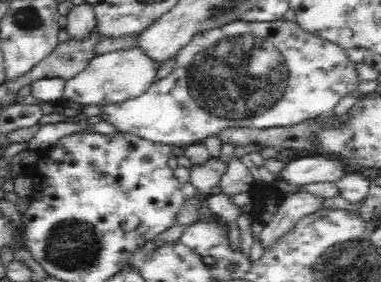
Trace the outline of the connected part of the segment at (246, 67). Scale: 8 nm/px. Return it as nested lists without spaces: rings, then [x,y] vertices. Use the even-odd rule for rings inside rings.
[[[278,20],[274,22],[244,22],[234,21],[222,28],[214,28],[214,30],[206,30],[202,34],[196,34],[191,42],[183,47],[182,50],[176,54],[176,64],[174,69],[167,77],[157,79],[157,81],[148,88],[146,92],[140,94],[136,98],[125,100],[118,104],[106,104],[100,106],[101,118],[104,121],[110,121],[118,133],[132,133],[137,137],[144,138],[149,142],[162,143],[172,146],[184,146],[189,144],[203,143],[209,137],[217,137],[217,135],[227,127],[236,128],[258,128],[260,130],[268,130],[270,128],[284,128],[288,126],[296,126],[300,122],[308,119],[318,119],[326,117],[333,113],[333,108],[338,104],[338,101],[343,96],[352,95],[356,92],[357,85],[360,81],[358,74],[355,70],[355,63],[350,62],[346,52],[333,44],[305,32],[296,22],[286,22],[286,20]]]

